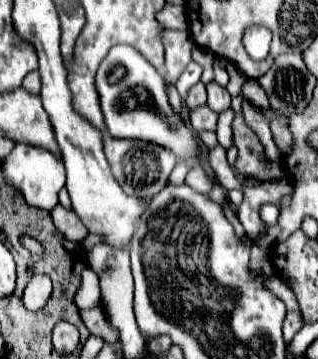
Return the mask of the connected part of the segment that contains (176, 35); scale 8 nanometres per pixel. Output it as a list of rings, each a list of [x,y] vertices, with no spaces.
[[[165,30],[163,32],[165,44],[165,82],[175,84],[185,66],[191,62],[191,48],[193,40],[189,32],[179,30]]]

